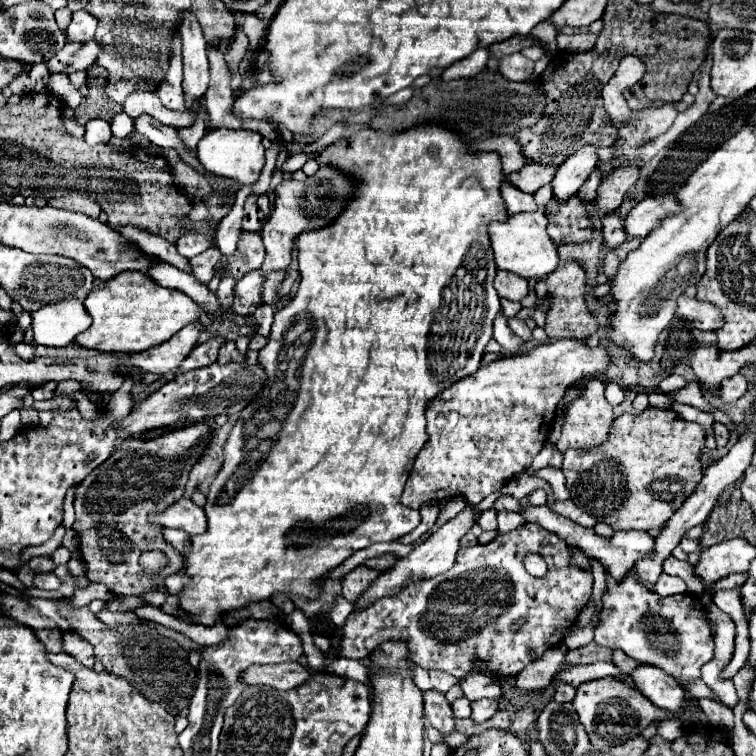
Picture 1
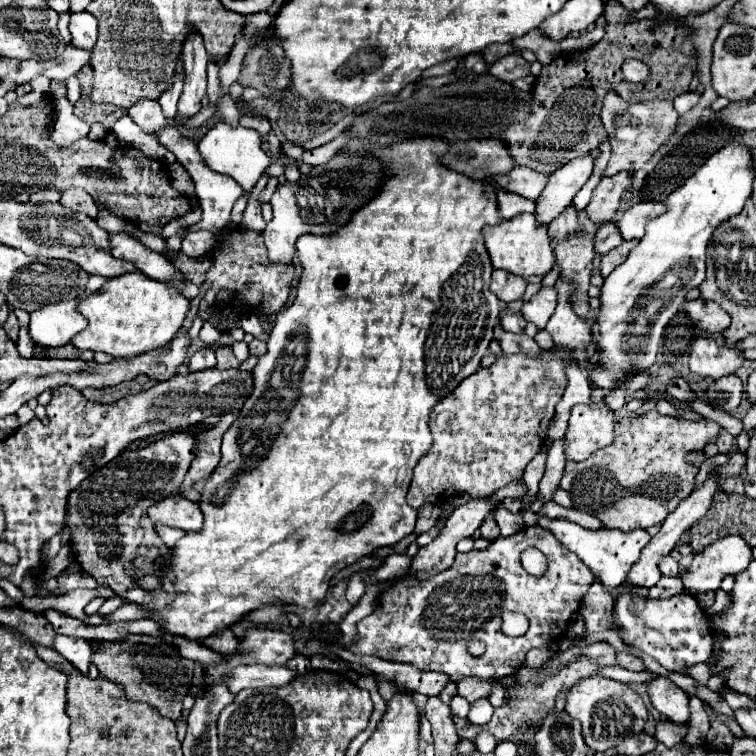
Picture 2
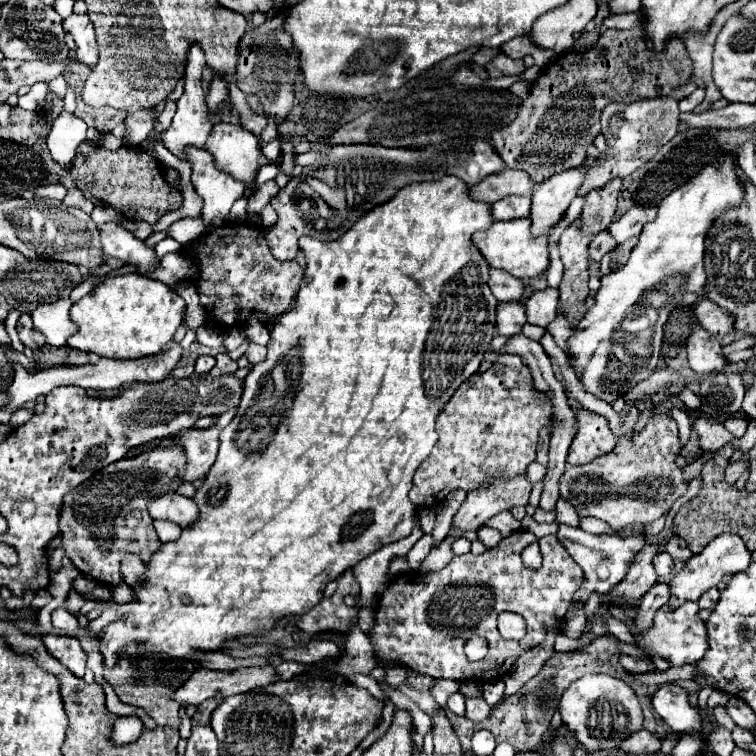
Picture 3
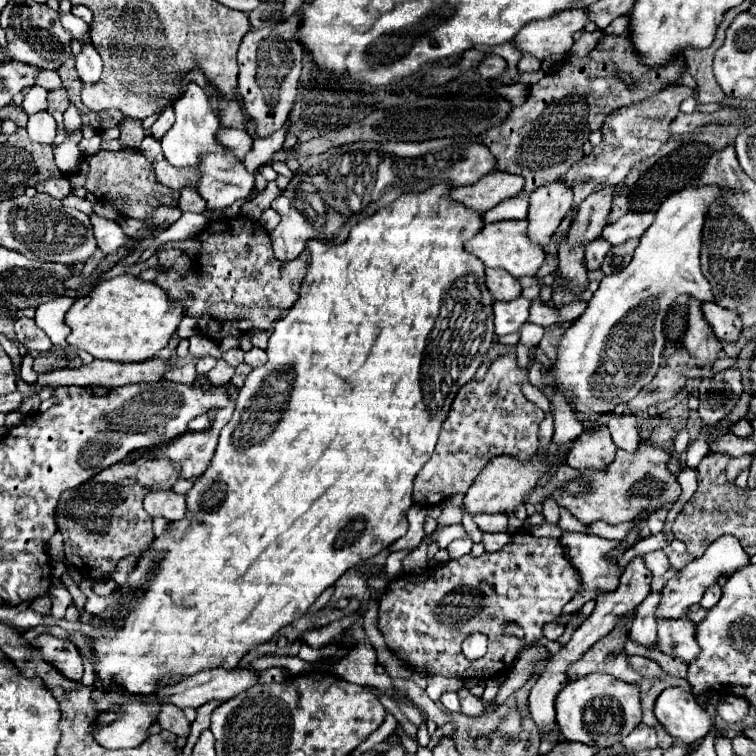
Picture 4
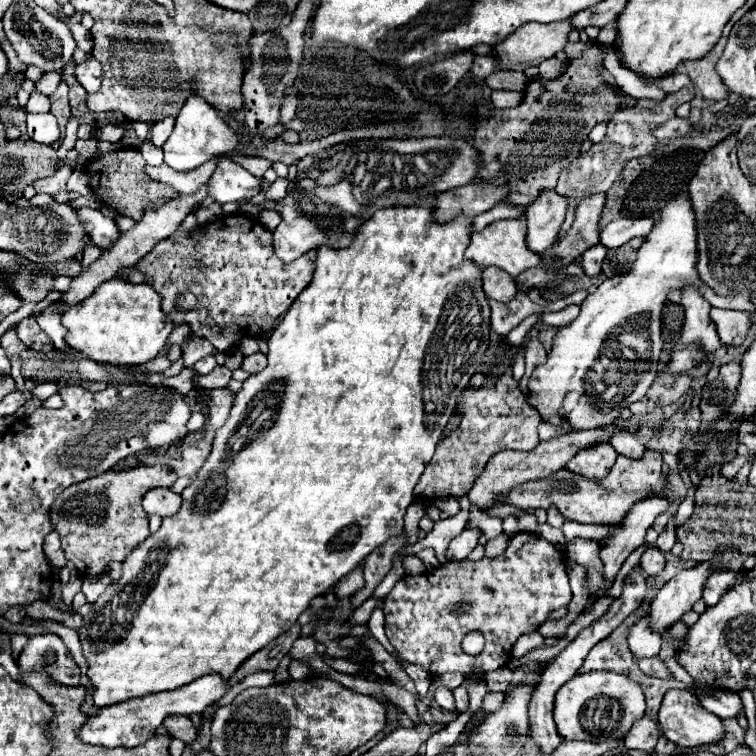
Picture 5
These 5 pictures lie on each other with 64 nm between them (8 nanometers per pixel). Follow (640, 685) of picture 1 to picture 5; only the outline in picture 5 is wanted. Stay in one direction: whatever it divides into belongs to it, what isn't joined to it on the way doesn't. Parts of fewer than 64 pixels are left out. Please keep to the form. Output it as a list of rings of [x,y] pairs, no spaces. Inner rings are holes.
[[[670,690],[666,696],[664,696],[664,702],[662,702],[662,708],[658,712],[658,724],[660,724],[660,730],[662,734],[674,742],[678,748],[700,748],[700,746],[710,746],[710,744],[720,744],[724,740],[724,724],[722,720],[704,710],[698,702],[698,698],[690,692],[690,690]]]

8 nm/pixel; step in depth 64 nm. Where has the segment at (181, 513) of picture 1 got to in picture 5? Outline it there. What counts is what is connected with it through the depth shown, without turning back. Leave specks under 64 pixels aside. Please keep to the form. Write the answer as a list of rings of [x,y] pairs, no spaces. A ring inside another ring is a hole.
[[[152,488],[144,494],[142,508],[146,514],[158,514],[158,516],[172,516],[180,510],[180,494],[174,494],[170,488]]]

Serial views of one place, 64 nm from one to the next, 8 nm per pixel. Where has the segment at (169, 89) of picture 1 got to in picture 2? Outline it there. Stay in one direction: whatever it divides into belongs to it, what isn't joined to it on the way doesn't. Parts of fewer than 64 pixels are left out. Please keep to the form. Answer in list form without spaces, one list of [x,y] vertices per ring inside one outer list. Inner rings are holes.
[[[178,62],[178,72],[176,72],[176,80],[174,80],[172,88],[166,90],[166,92],[160,96],[160,100],[158,100],[166,118],[174,118],[174,116],[176,116],[180,92],[182,92],[182,62]]]

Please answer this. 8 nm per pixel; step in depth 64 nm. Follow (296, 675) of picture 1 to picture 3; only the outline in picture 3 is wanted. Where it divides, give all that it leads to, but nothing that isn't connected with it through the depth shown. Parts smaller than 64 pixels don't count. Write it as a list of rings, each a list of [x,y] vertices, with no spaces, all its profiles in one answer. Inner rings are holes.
[[[196,668],[192,676],[172,694],[180,706],[202,704],[204,700],[222,694],[224,698],[248,692],[252,688],[260,688],[276,682],[274,668],[236,668],[236,670],[210,670]]]

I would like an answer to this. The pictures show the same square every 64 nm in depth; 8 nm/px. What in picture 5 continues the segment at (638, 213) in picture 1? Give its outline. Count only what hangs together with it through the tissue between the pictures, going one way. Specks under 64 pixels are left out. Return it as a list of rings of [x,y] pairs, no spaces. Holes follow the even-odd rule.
[[[618,218],[600,230],[600,244],[606,248],[620,248],[636,236],[646,236],[652,230],[650,218]]]

